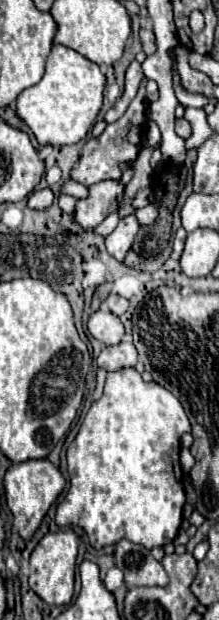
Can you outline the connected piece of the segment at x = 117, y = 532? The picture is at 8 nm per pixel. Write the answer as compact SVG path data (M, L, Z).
M123 368L107 374L103 396L91 404L75 440L67 450L69 490L59 502L55 520L59 526L81 526L93 548L101 550L127 538L145 548L165 546L179 532L185 504L183 472L179 464L179 438L191 432L189 418L181 402L157 382L143 382L135 368Z

